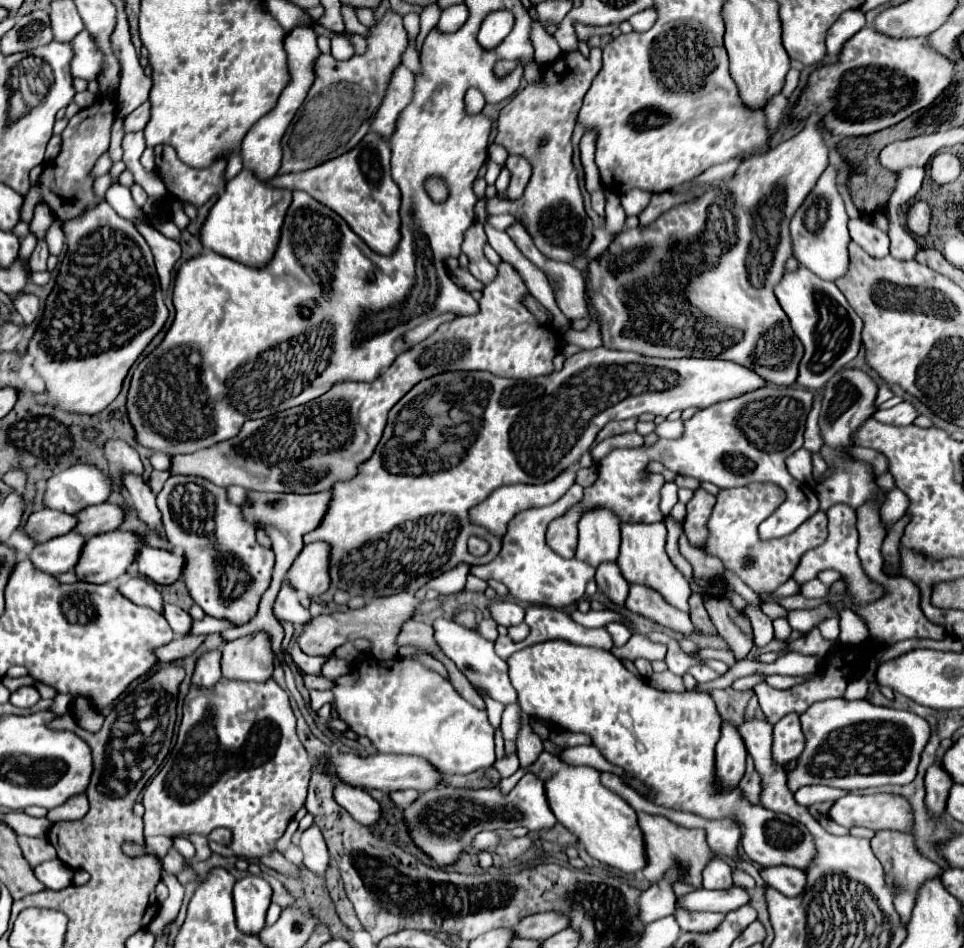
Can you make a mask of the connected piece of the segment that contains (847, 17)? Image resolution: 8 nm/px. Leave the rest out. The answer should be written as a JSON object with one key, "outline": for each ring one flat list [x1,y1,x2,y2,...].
{"outline":[[861,8,847,10,837,18,837,22,827,32,827,54,831,56,831,60,837,58,843,44,863,26,865,26,865,14]]}

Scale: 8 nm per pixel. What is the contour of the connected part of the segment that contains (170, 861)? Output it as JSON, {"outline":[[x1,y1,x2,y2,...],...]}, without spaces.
{"outline":[[171,848,171,850,167,852,167,856,163,858,163,868,165,868,165,872,169,872,169,874,179,874,179,872,183,870,183,858,181,858,181,854]]}

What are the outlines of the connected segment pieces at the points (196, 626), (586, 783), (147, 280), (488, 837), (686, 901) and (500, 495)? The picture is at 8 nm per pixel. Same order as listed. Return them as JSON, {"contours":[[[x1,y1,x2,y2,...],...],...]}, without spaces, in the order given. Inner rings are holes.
{"contours":[[[205,616,203,620,199,622,193,622,193,630,191,634,213,634,213,632,225,632,229,628,235,628,237,624,235,622,229,622,225,618,211,618,211,616]],[[541,752,533,766,525,770,519,768,513,776,503,778,497,786,499,792,507,794,525,772,535,772,539,774,539,778,545,780,549,806,555,818,577,838,577,842,593,860,613,866,625,874,641,872,643,866,647,866,645,840,637,824,637,812,621,796,601,786,599,770,589,766,567,766,555,754]],[[105,200,81,216,63,224,67,254,61,262,55,288,47,296,43,316,29,340,27,354,33,356,33,368,45,382,45,404,67,414,99,414,119,394,123,378,145,346,163,328,169,312,153,264,153,254,137,234,133,222,121,218]],[[481,832,481,836,473,842,473,850,493,850,497,844,501,842,501,838,495,832]],[[733,886,733,890,693,890,677,898,675,906,687,912,731,912,749,902,749,896,743,888]],[[573,468,563,470,559,476,555,476,551,482,539,484,539,486,531,486,531,484,511,484,511,486,501,486,497,488,487,500,483,500,481,504,473,506,469,510,469,520,475,526,483,526,487,528,491,534,495,534,497,538,503,538,507,532,507,524,523,510,535,508,535,506,543,506,543,504,553,504,555,500,559,500,563,496,563,492,573,484]]]}

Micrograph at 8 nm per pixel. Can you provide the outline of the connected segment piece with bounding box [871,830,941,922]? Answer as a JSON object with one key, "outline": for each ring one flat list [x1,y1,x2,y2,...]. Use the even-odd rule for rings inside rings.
{"outline":[[879,830,875,832,875,836,871,838,871,850,875,852,875,856,883,862,885,866,885,872,889,876,889,882,891,884,897,884,901,890,895,894,895,908,897,912,901,914,903,922,909,922,909,916,911,916,911,910,913,910,913,902,915,902,915,896,917,896,917,890,919,886,927,880,927,878,933,878,937,874,941,874,941,868,931,862,929,858,925,858,917,846,915,846,915,838,911,834,905,834,905,832,893,832,893,830]]}

